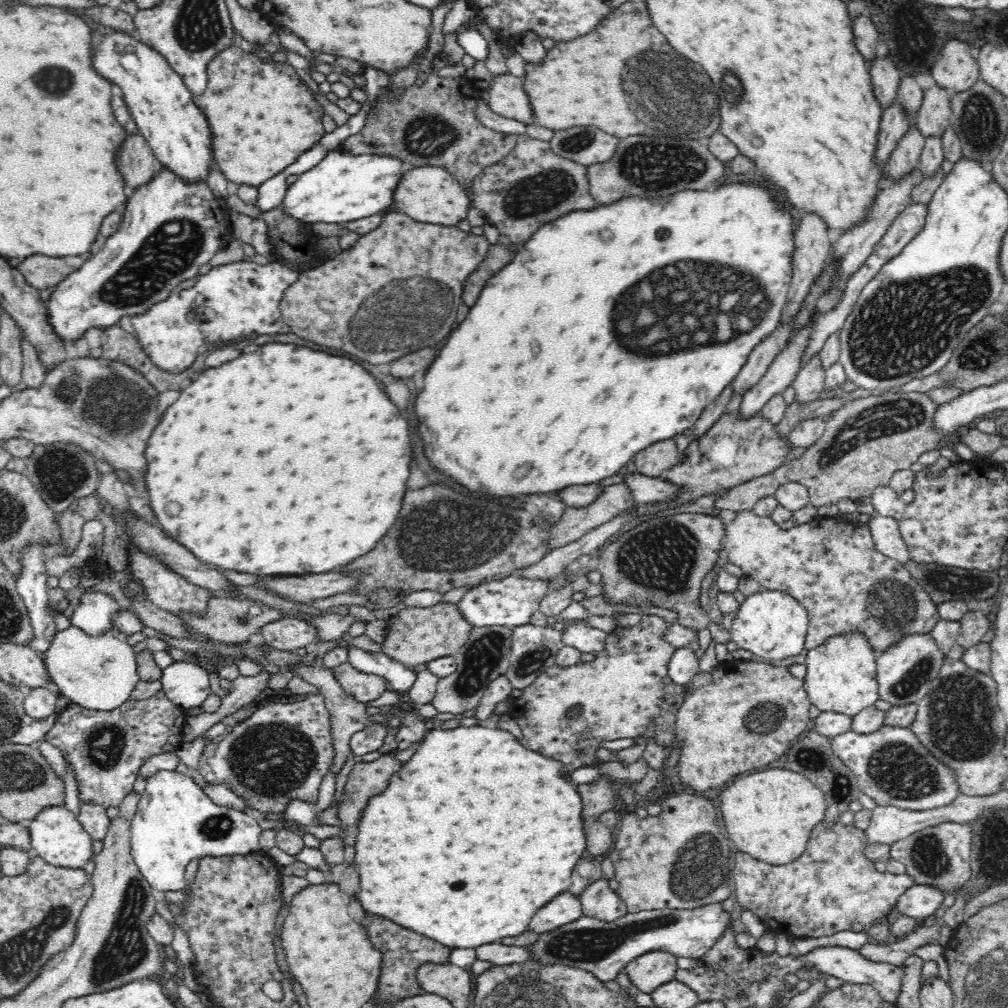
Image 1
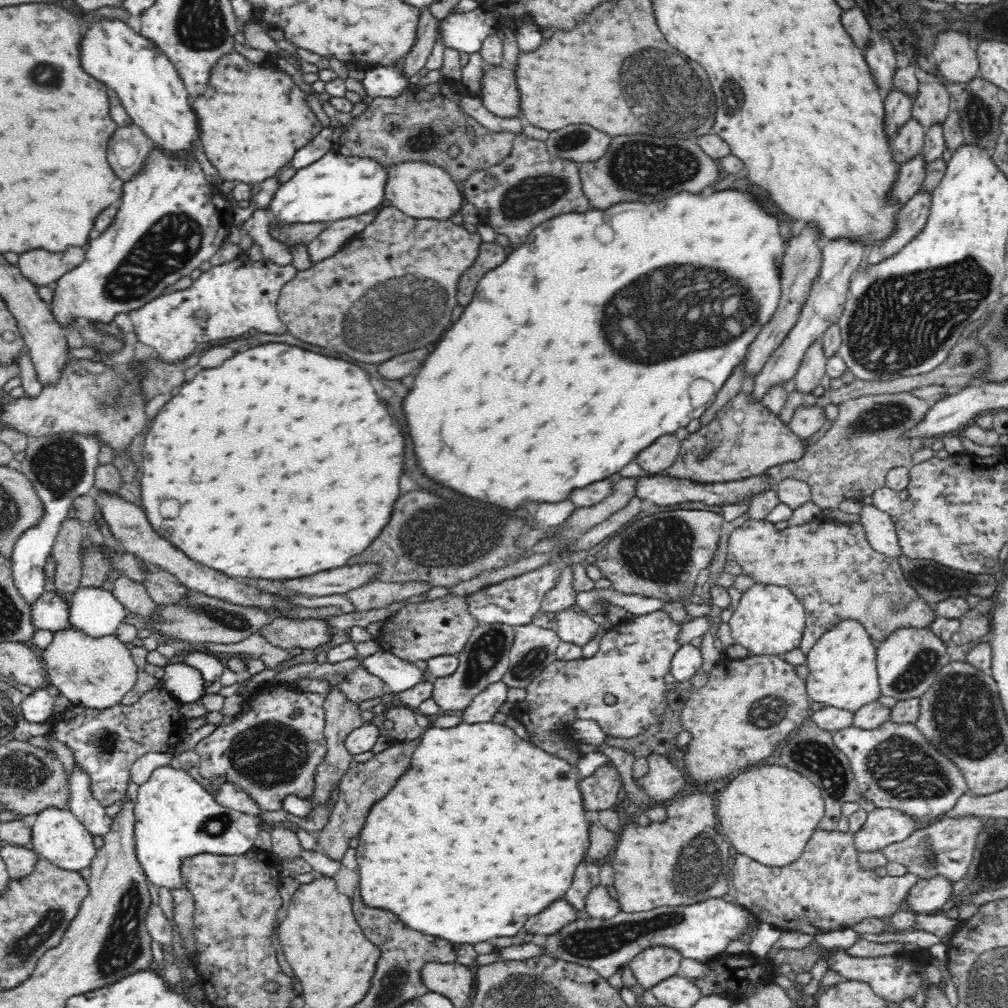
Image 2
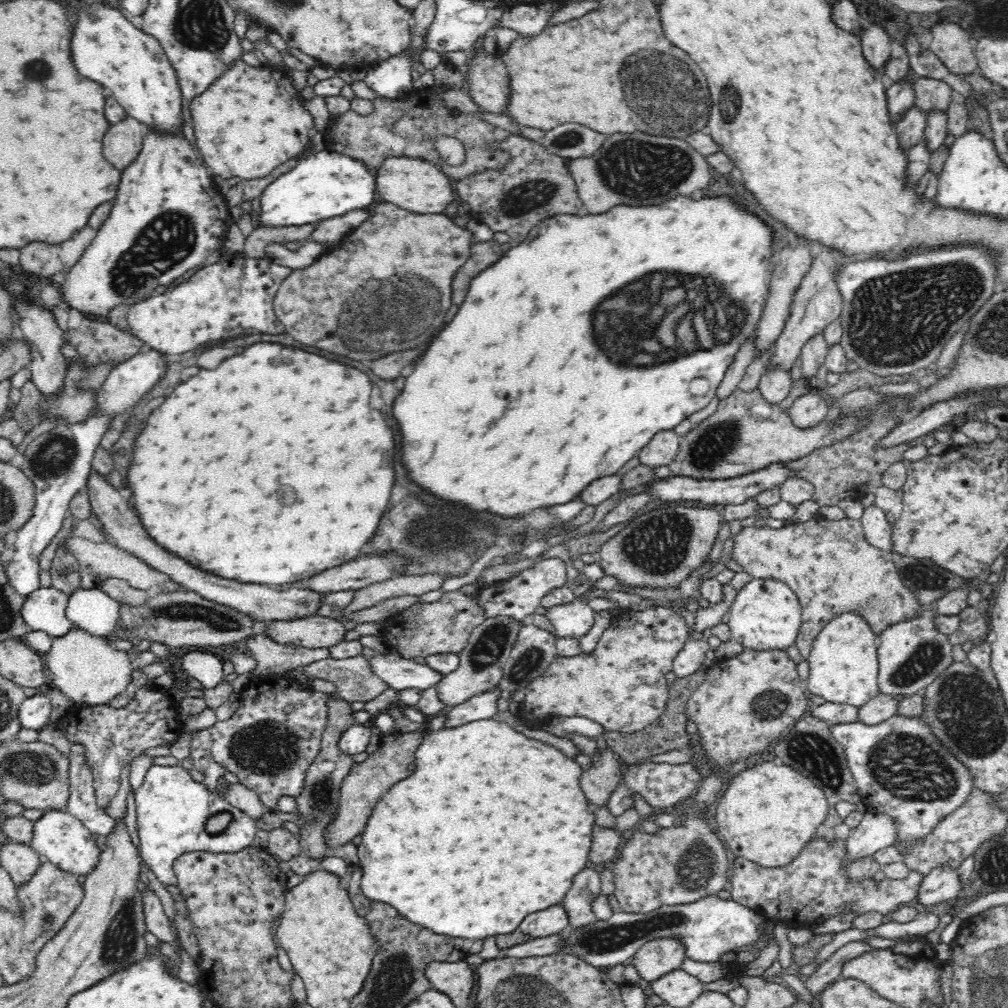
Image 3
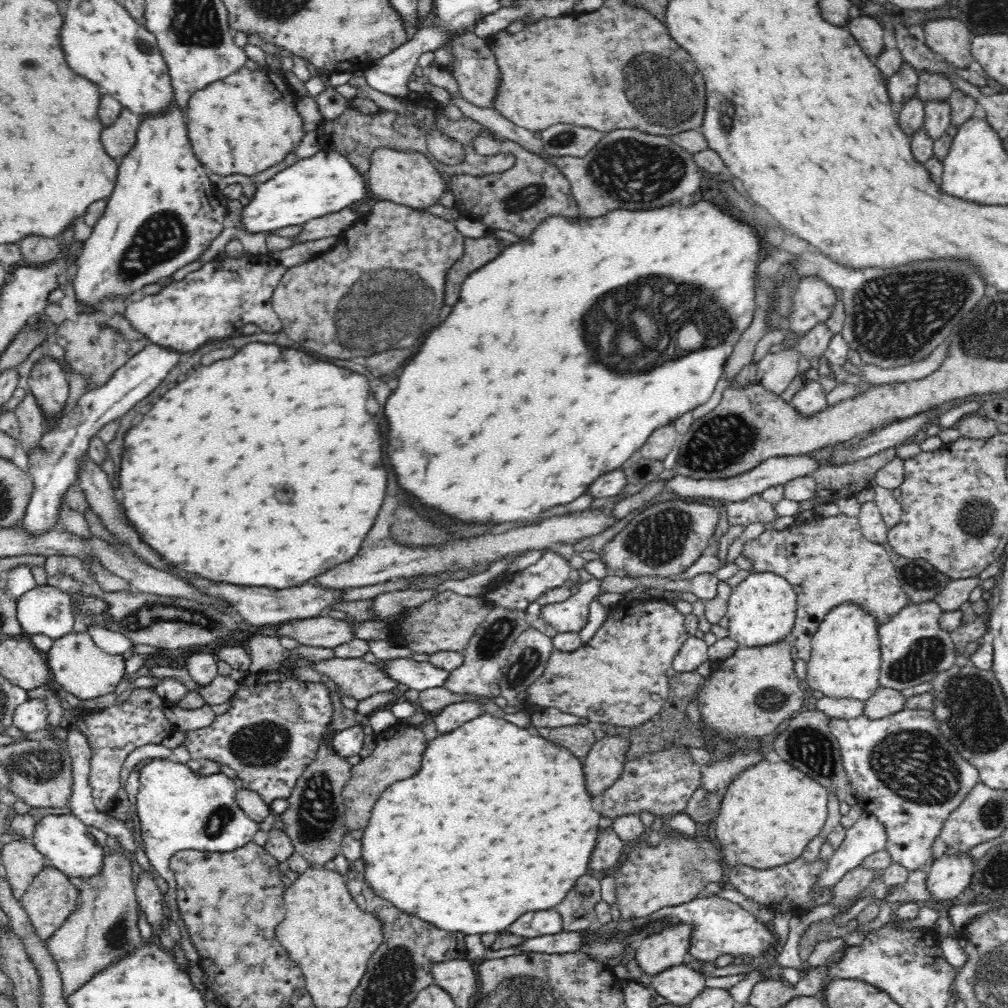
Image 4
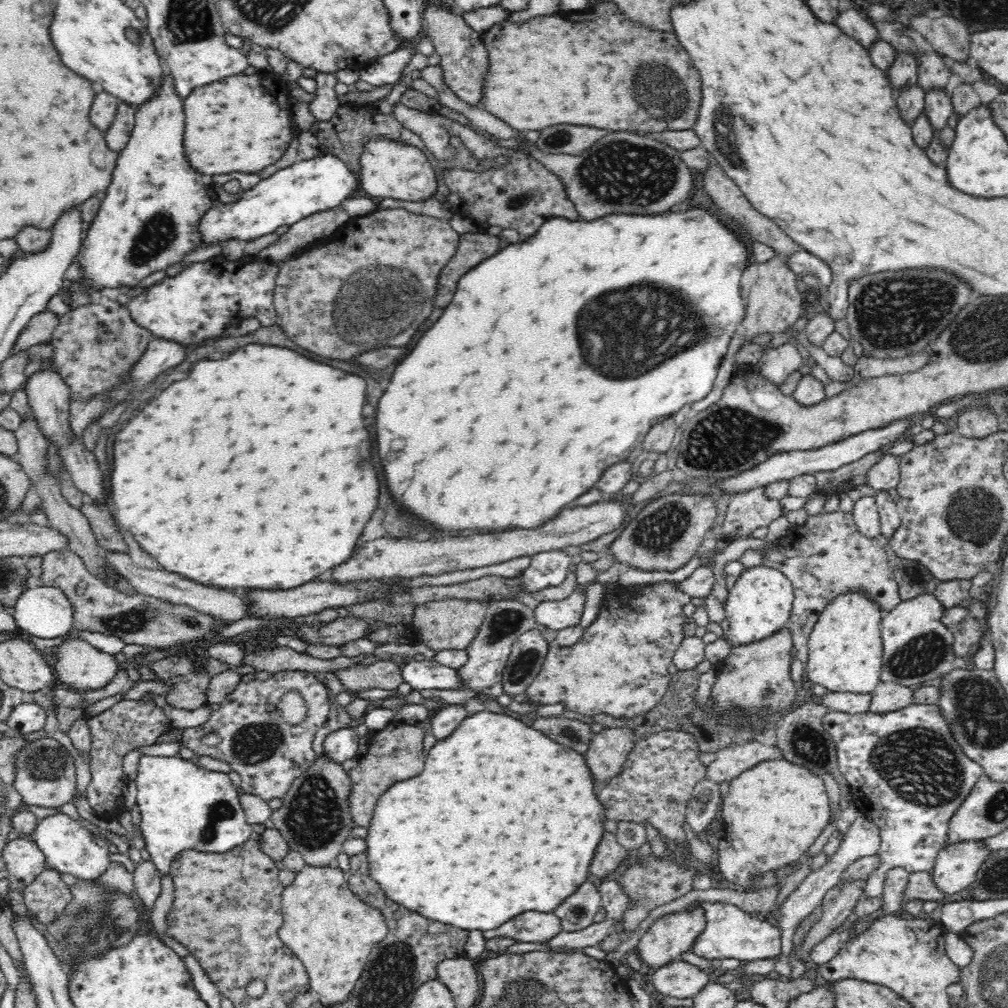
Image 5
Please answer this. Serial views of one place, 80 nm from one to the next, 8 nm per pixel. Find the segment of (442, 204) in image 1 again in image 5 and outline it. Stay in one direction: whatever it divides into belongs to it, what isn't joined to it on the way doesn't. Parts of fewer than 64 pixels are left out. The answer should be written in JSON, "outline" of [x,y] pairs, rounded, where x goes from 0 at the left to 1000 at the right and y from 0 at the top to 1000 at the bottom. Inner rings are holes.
{"outline":[[[365,136],[358,145],[354,162],[356,163],[353,174],[354,187],[357,187],[365,194],[417,199],[429,196],[433,191],[433,172],[421,151],[397,138]]]}

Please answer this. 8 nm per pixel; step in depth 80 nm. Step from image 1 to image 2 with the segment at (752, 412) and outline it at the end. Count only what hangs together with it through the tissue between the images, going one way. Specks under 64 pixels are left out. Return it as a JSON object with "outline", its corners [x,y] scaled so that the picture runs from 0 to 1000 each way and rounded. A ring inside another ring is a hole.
{"outline":[[[907,156],[892,165],[891,183],[887,183],[887,198],[895,205],[913,189],[913,185],[917,181],[919,171],[919,161],[915,156]],[[844,237],[824,238],[816,244],[815,249],[815,268],[802,292],[802,298],[796,306],[796,312],[792,314],[792,319],[784,327],[784,331],[780,333],[780,337],[776,339],[774,345],[770,345],[762,359],[758,361],[758,365],[754,371],[749,373],[747,387],[742,393],[750,394],[751,398],[756,399],[758,392],[769,382],[776,382],[786,377],[793,366],[794,360],[806,341],[813,337],[820,329],[823,321],[832,317],[837,309],[838,301],[841,296],[841,280],[844,274],[855,260],[855,255],[860,246],[853,241],[845,241]]]}

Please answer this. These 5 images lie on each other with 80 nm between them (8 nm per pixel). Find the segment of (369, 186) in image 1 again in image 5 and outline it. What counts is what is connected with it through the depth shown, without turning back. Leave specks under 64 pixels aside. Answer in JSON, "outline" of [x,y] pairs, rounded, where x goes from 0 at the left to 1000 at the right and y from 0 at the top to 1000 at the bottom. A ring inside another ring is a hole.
{"outline":[[[317,152],[306,159],[295,159],[289,165],[280,167],[267,177],[256,178],[255,182],[247,188],[238,188],[238,196],[230,200],[220,200],[220,202],[210,201],[195,218],[195,241],[193,246],[204,246],[204,244],[223,244],[228,238],[242,238],[246,241],[252,236],[262,234],[272,230],[277,224],[282,222],[289,223],[295,218],[310,212],[311,210],[329,206],[335,203],[335,198],[350,194],[354,187],[354,176],[336,158],[328,153]]]}

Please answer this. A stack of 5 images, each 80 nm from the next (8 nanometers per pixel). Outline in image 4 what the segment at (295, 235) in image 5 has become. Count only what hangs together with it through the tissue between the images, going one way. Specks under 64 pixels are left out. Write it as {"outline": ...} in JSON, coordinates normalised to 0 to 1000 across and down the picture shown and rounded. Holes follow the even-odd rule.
{"outline":[[[341,205],[339,208],[335,207],[335,210],[309,216],[299,222],[294,234],[289,235],[288,238],[294,243],[318,236],[338,234],[339,230],[357,216],[357,213],[353,214],[349,208],[349,205]]]}

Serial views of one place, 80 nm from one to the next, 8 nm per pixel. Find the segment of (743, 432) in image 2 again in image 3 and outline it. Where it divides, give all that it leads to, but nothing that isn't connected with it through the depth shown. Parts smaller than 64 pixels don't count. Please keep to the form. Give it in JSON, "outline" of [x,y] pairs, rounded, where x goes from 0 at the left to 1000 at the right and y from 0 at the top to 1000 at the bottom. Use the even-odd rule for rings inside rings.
{"outline":[[[748,385],[746,389],[728,386],[723,392],[714,397],[712,406],[704,415],[700,415],[692,421],[687,421],[685,429],[676,433],[673,437],[674,445],[669,456],[663,460],[666,468],[671,472],[685,473],[688,475],[700,475],[702,477],[718,476],[728,474],[735,470],[740,470],[759,462],[765,458],[782,458],[797,455],[806,448],[815,443],[827,440],[834,440],[834,438],[853,427],[859,425],[859,419],[863,419],[864,413],[852,411],[852,409],[833,410],[829,415],[815,416],[809,422],[803,424],[792,424],[783,409],[780,409],[774,401],[765,401],[756,392],[753,385]]]}

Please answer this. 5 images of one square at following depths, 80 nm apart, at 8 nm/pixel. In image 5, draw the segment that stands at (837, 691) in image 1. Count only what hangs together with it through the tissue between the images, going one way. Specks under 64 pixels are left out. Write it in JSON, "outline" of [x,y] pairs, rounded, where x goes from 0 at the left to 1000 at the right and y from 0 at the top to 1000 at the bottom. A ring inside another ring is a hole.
{"outline":[[[841,584],[827,590],[813,607],[803,631],[802,655],[798,660],[804,676],[822,687],[864,688],[873,679],[876,655],[874,611],[876,605],[859,586]]]}

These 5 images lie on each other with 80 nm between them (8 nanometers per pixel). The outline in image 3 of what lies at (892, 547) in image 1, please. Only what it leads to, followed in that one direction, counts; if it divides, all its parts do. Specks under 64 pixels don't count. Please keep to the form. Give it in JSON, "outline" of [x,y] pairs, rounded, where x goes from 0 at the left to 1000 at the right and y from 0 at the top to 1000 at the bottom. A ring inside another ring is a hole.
{"outline":[[[867,500],[857,503],[853,517],[856,524],[855,528],[865,542],[880,548],[885,547],[884,520],[879,516],[877,507],[874,504]]]}

